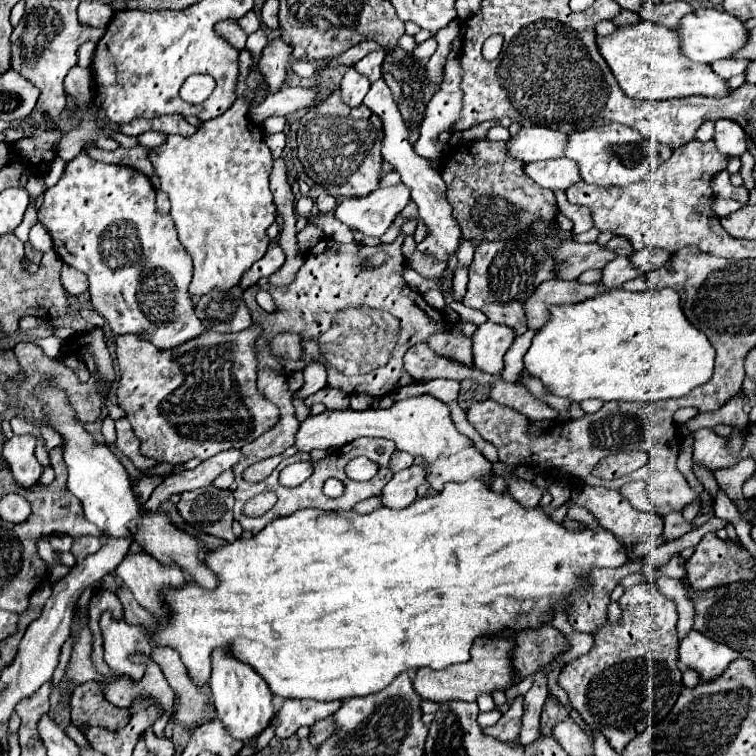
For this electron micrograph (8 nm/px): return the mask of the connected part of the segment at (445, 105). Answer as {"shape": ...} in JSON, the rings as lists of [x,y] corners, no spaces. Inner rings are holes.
{"shape":[[[450,51],[446,61],[446,77],[442,81],[442,89],[430,101],[430,109],[426,111],[424,121],[420,123],[420,139],[414,149],[418,155],[426,159],[440,159],[440,131],[450,131],[450,125],[458,121],[462,109],[462,91],[458,89],[460,81],[460,65],[458,51]]]}

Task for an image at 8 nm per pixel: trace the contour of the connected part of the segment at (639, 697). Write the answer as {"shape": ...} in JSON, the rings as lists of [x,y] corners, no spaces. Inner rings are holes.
{"shape":[[[652,583],[626,587],[618,605],[622,609],[620,621],[606,621],[604,627],[592,635],[594,647],[586,655],[566,663],[558,681],[588,727],[598,727],[616,753],[624,749],[626,741],[642,733],[646,725],[666,717],[682,689],[676,605]]]}

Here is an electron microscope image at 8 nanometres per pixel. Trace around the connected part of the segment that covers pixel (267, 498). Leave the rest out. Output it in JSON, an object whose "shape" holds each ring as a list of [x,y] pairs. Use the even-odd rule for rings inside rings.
{"shape":[[[260,493],[256,497],[252,497],[246,505],[244,505],[244,515],[248,517],[260,517],[266,511],[270,511],[276,503],[276,493]]]}

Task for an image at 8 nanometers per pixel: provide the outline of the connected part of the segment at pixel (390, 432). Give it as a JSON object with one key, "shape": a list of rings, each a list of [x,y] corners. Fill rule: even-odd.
{"shape":[[[432,395],[412,397],[394,403],[390,409],[344,409],[344,411],[324,411],[320,415],[310,415],[300,423],[296,433],[296,449],[298,451],[314,451],[314,449],[330,449],[348,445],[360,437],[384,437],[392,439],[398,445],[398,451],[410,453],[412,457],[422,457],[426,465],[426,481],[434,491],[442,491],[444,483],[470,481],[480,479],[490,485],[494,475],[492,463],[474,447],[474,443],[462,435],[450,419],[450,409],[442,401]]]}

